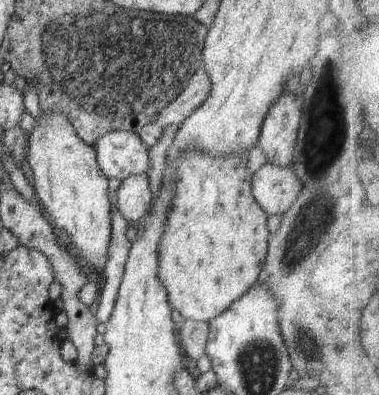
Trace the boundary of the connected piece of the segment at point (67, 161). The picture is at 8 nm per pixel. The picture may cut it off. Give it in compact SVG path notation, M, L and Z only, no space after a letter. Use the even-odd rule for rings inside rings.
M43 111L28 134L26 159L33 171L33 186L42 210L54 227L65 230L79 248L77 259L93 275L101 272L107 262L110 243L110 206L108 178L99 168L93 146L81 140L71 123L59 111Z

